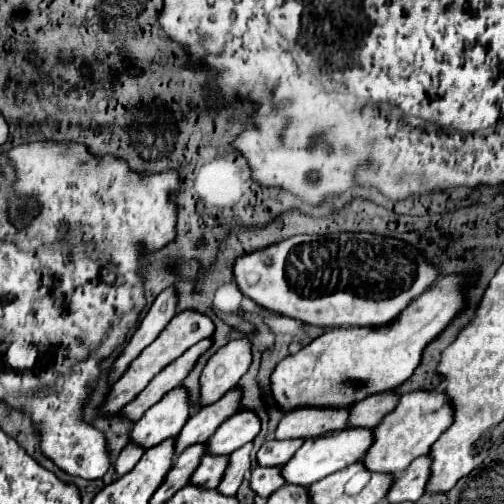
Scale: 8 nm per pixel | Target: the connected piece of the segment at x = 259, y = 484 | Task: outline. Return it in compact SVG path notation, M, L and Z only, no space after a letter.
M256 467L250 477L250 489L260 497L270 497L278 487L284 485L280 467Z

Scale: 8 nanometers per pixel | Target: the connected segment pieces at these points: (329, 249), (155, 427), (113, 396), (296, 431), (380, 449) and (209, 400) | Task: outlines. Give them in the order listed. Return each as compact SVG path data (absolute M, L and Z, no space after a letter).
M332 233L332 235L294 235L292 239L284 239L272 247L264 247L262 251L252 251L248 255L242 255L236 259L234 263L234 281L238 285L238 289L242 291L242 295L250 297L254 303L258 303L260 307L272 311L272 313L280 313L280 315L286 315L286 317L292 317L292 319L298 319L302 323L308 323L308 325L316 325L316 327L380 327L384 323L390 323L392 319L396 319L396 315L400 315L400 311L404 311L404 307L408 307L418 295L422 295L426 289L430 289L430 285L436 281L438 277L438 271L426 263L420 253L406 245L404 241L398 241L398 239L390 239L390 237L382 237L382 243L372 243L372 249L368 249L368 239L370 237L376 237L376 235L370 235L370 233Z
M176 387L162 397L160 403L150 407L130 431L130 443L150 449L170 437L176 437L184 427L188 411L188 397L184 387Z
M182 311L178 313L170 323L168 327L154 339L154 343L150 343L128 367L128 371L112 385L108 397L104 399L104 403L100 405L100 411L106 415L106 417L112 417L116 415L122 407L126 407L148 383L150 379L160 373L160 369L164 369L168 363L172 363L174 359L178 359L188 347L192 347L194 343L206 339L206 337L212 337L214 333L214 323L210 321L210 317L202 315L202 313L196 313L196 311Z
M296 409L288 411L276 427L276 439L314 439L346 425L348 409Z
M414 391L398 399L394 411L390 411L374 429L374 443L364 453L364 467L372 473L396 475L404 471L416 457L426 455L432 443L452 425L452 405L444 393Z
M248 339L230 341L218 349L200 375L200 405L212 405L234 389L252 363Z

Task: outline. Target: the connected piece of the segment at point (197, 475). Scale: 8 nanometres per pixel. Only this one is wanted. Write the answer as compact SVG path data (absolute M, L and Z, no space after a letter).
M204 455L200 465L196 467L196 471L190 477L190 483L196 487L210 487L216 489L216 485L220 483L224 469L228 465L228 457L216 457L216 455Z

